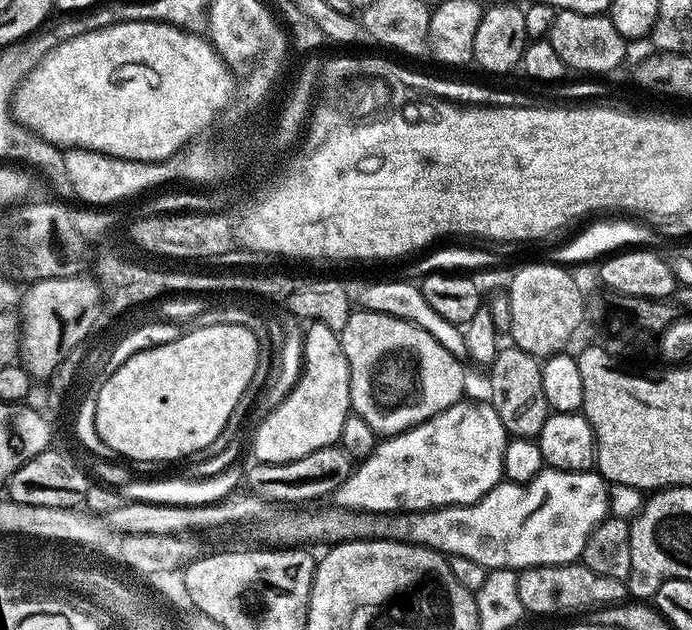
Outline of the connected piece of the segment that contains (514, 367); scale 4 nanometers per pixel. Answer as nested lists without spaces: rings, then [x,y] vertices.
[[[513,344],[501,347],[496,353],[494,362],[489,365],[490,397],[488,402],[511,437],[528,439],[539,437],[545,418],[550,414],[546,396],[542,391],[540,365],[537,357],[526,354],[524,350]]]

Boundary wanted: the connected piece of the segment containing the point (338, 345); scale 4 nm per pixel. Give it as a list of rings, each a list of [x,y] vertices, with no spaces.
[[[315,322],[304,333],[303,363],[300,379],[283,400],[272,406],[252,436],[252,452],[261,464],[281,464],[306,458],[314,450],[336,444],[342,426],[350,415],[350,366],[338,333]]]

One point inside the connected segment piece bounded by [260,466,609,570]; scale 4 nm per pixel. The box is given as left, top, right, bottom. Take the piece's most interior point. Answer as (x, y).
(546, 521)

